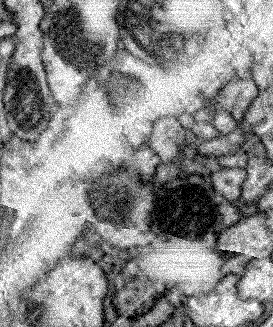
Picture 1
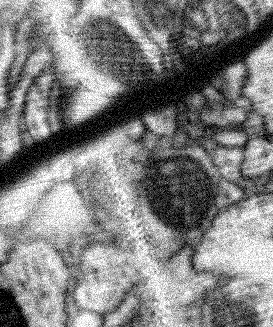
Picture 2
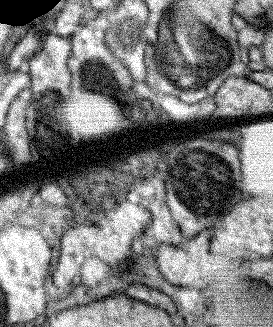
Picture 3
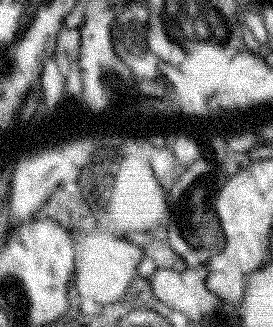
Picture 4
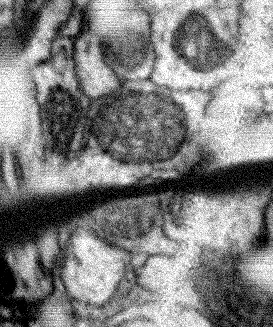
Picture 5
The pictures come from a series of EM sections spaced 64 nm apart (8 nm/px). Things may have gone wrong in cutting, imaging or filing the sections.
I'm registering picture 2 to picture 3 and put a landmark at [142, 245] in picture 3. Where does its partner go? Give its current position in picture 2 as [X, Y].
[138, 291]

